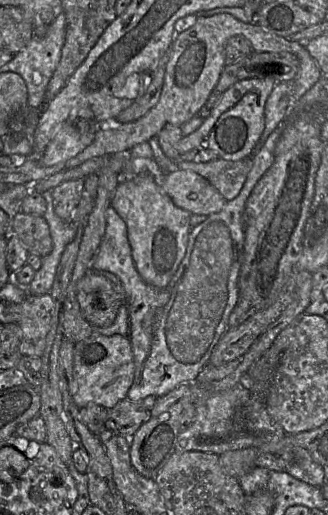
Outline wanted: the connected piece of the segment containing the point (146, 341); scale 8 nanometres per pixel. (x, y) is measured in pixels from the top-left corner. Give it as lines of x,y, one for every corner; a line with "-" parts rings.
285,120
254,153
252,168
238,196
227,201
220,212
210,214
203,222
190,230
184,258
166,287
154,287
142,278
132,256
126,222
112,206
107,209
105,234
93,258
91,271
108,271
118,276
123,284
125,303
119,308
110,326
95,328
95,330
96,333
103,335
129,336
135,372
133,383
127,394
128,399
139,401
150,395
156,397
165,395
183,383
194,381
200,370
209,362
213,348
228,328
229,315
239,301
238,280
245,241
245,204
256,183
273,164
275,146
284,126

